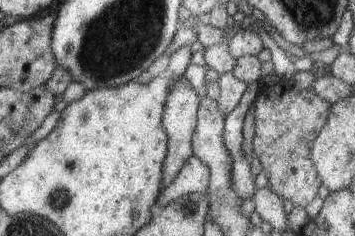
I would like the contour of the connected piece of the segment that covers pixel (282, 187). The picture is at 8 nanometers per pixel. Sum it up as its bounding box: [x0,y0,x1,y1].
[253,84,330,207]

